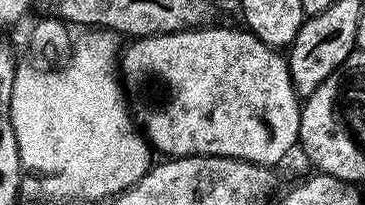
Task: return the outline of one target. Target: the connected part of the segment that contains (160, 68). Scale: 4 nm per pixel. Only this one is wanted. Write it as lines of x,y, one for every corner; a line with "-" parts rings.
212,25
210,27
199,27
196,30
169,32
166,35
147,36
145,38
134,38
129,44
130,47
120,52
119,55
119,78
123,84
124,90
127,92
128,102
131,104
132,114
135,116
136,122
139,124
140,130
143,132
146,139
149,140
154,152
162,151
162,156
165,157
180,157
183,155
218,155
219,157
231,157
232,159
242,159
243,161
251,161
252,163
261,163
265,167
273,167
277,162
288,153
292,147
298,146
299,140
299,125
301,124
301,109
303,106
302,100
299,98
297,90
293,87
291,81
291,73
289,72
289,60
278,48
269,47
263,41
259,41
259,37
255,37
252,31
248,29
240,29
236,31
233,27
219,27
220,25

